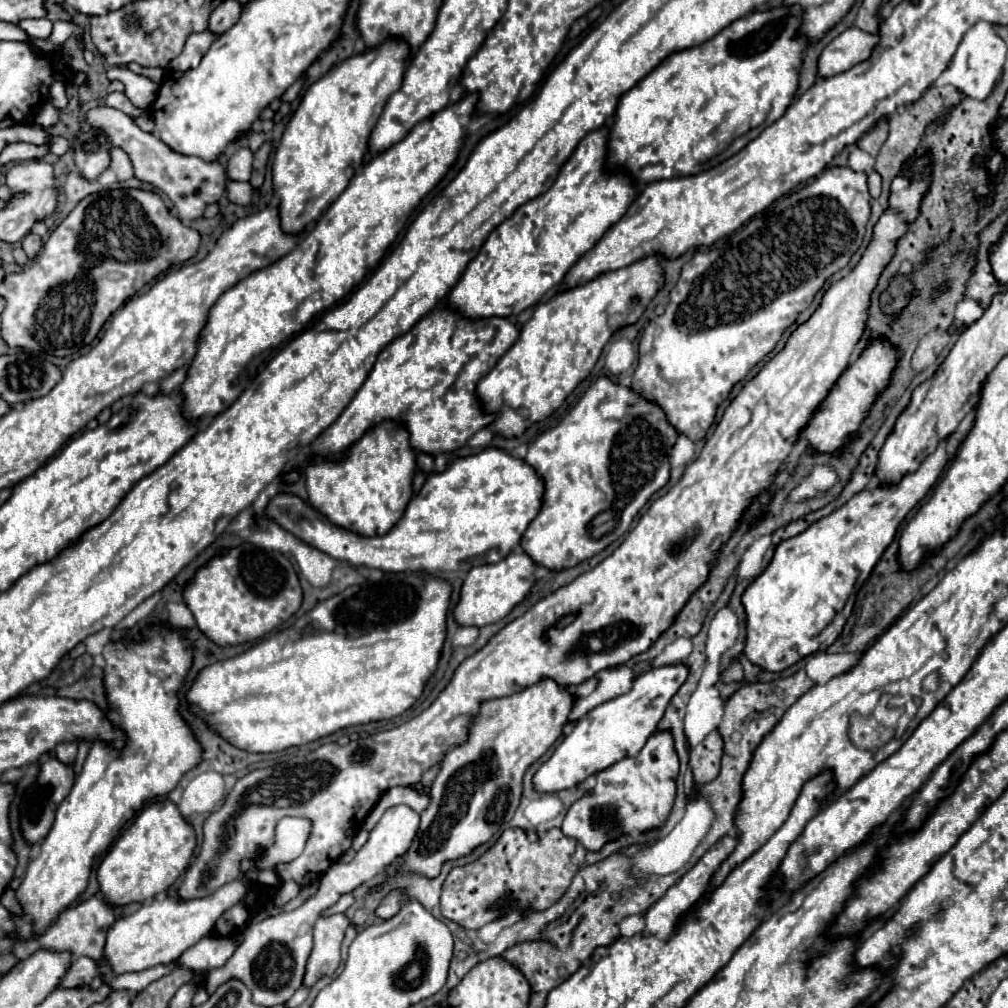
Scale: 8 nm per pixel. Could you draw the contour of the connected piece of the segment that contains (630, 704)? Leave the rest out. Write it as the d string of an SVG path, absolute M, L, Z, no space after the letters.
M683 663L651 669L635 679L629 693L623 693L591 709L585 717L581 717L575 723L575 727L555 749L551 759L539 767L539 771L533 777L535 789L541 793L557 793L569 789L585 781L589 775L599 773L611 767L613 763L625 759L627 755L637 755L645 741L657 731L657 723L661 721L671 697L685 683L687 675L689 669Z

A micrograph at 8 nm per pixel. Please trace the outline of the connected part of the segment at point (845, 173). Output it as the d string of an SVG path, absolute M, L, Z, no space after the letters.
M829 167L809 185L779 199L769 211L759 213L733 235L699 249L691 261L683 265L665 313L655 317L641 335L639 369L633 373L631 389L641 399L659 405L679 435L701 441L715 421L717 407L727 399L733 385L777 345L783 331L811 305L825 279L843 269L861 247L871 215L869 201L871 195L865 173L847 167Z

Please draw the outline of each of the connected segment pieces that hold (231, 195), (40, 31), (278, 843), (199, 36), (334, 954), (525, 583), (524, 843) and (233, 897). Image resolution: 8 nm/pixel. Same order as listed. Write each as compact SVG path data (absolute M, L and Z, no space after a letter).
M229 181L227 183L227 199L231 203L249 205L251 203L251 193L253 193L251 183L239 183L239 181Z
M25 19L19 23L19 27L31 37L49 37L53 23L49 19Z
M297 817L281 819L281 823L277 825L275 845L269 851L265 851L265 855L261 855L257 867L273 869L273 863L295 859L297 855L301 855L307 837L309 837L307 819L297 819Z
M211 31L189 35L181 55L177 59L173 59L173 63L169 63L169 69L171 71L187 71L187 69L197 67L201 57L207 53L207 49L211 47L213 41L215 41L215 35Z
M343 913L319 919L313 931L313 951L307 959L307 969L303 977L305 987L313 987L321 977L333 975L341 963L341 941L343 933L349 927L349 921Z
M513 551L499 563L473 567L461 585L461 597L453 609L455 621L465 627L483 627L503 619L533 587L535 567L537 565L523 551Z
M507 829L499 841L477 861L455 867L441 893L443 917L467 929L479 929L495 919L505 917L517 907L545 909L551 907L567 891L577 867L571 857L577 841L567 837L561 829L549 829L539 841L529 841L521 829Z
M233 881L221 887L211 897L195 899L195 901L179 901L177 897L167 897L163 901L151 899L133 909L133 913L125 913L119 917L107 931L107 941L103 949L103 957L111 965L113 975L135 973L155 965L167 965L175 961L183 951L193 946L202 937L211 934L221 913L237 903L245 895L243 881Z

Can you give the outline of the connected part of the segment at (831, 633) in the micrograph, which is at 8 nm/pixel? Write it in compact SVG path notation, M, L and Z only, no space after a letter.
M949 437L939 443L937 451L929 455L915 473L903 475L899 483L883 483L871 491L865 489L857 493L841 509L775 549L769 567L741 597L747 611L743 655L751 663L777 673L817 651L825 651L841 635L853 611L855 593L893 543L905 515L929 493L943 473L949 461L947 441Z

